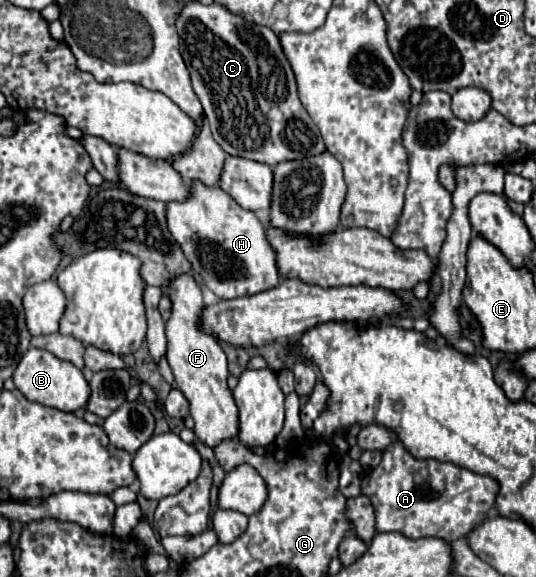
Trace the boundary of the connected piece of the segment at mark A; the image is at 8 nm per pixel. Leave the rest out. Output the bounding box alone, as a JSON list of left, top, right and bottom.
[361,441,499,541]

